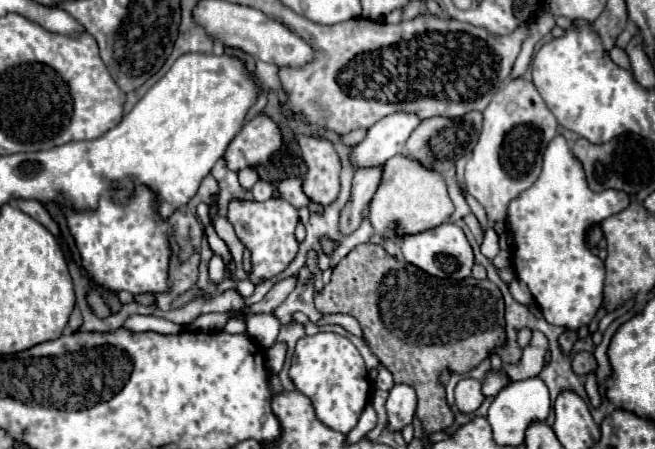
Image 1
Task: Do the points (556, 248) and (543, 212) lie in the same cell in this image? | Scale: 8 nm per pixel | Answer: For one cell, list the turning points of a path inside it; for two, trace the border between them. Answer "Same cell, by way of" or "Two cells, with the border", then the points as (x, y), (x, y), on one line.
Same cell, by way of (546, 243)

